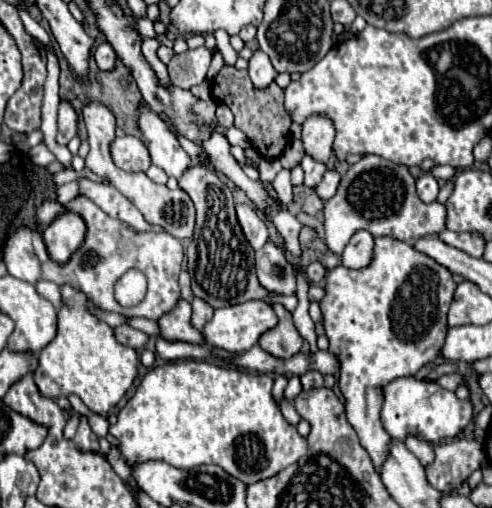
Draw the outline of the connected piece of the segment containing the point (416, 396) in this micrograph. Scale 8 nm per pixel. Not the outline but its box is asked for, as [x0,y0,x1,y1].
[382,376,472,442]

